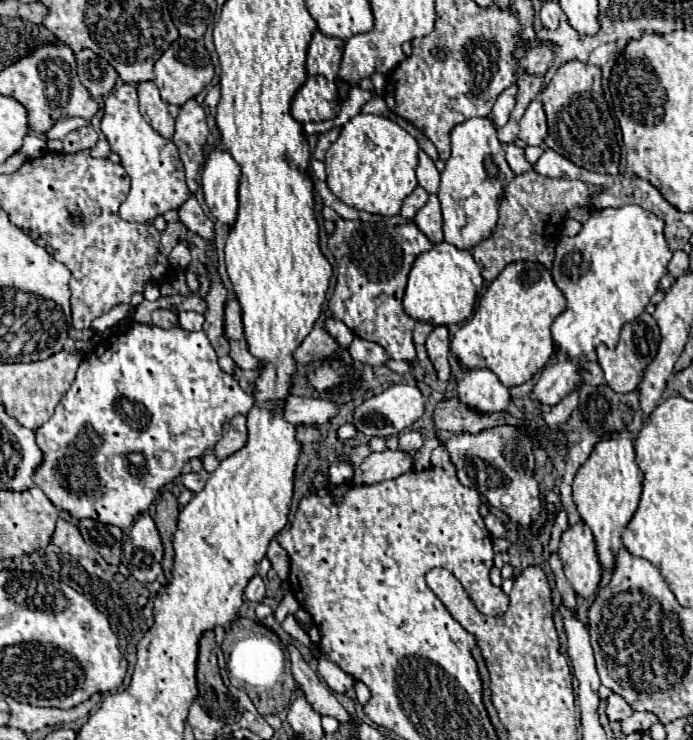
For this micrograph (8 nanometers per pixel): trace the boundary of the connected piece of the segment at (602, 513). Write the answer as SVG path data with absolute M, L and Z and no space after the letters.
M630 431L608 433L602 437L594 451L590 453L588 461L578 469L572 491L578 513L582 521L592 529L598 549L598 559L604 569L614 567L614 555L622 547L622 531L626 529L628 521L632 519L634 511L638 509L640 491L642 491L644 473L636 465L636 451L634 451L634 435Z

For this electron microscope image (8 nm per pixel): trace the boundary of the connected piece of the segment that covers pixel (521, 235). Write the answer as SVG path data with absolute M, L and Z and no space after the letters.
M534 169L524 175L516 175L508 187L506 195L500 203L500 219L496 231L488 241L478 243L472 249L476 263L482 267L482 277L492 283L500 271L514 261L538 261L546 267L552 265L554 253L554 233L562 223L562 217L574 207L589 207L592 209L590 199L596 193L602 193L602 187L588 185L582 181L572 179L552 179L542 177Z

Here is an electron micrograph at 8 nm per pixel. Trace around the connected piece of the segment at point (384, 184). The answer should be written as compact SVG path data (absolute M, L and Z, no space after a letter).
M358 113L342 127L340 137L326 153L326 183L330 191L348 207L392 217L400 213L402 201L418 187L418 153L420 147L416 139L396 121L382 115Z

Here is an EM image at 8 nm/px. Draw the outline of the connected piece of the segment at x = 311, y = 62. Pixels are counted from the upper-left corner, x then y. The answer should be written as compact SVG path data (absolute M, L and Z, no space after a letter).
M320 31L312 35L306 71L308 75L324 75L328 81L336 81L340 59L344 53L344 41L338 37L326 37Z

